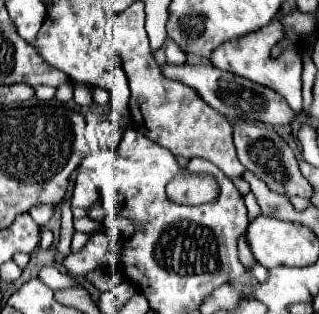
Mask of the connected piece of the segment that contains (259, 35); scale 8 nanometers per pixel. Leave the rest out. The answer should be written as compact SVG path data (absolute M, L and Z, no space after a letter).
M276 18L272 20L272 24L264 26L262 30L248 34L246 38L240 38L238 42L226 42L220 48L216 48L212 52L210 62L220 68L220 70L228 70L232 74L240 74L246 80L252 80L256 84L268 86L272 90L276 90L278 94L282 94L286 98L286 102L300 112L302 110L302 50L298 46L288 46L286 50L282 50L282 54L278 58L272 58L270 50L280 44L286 38L284 34L284 26L282 22Z

